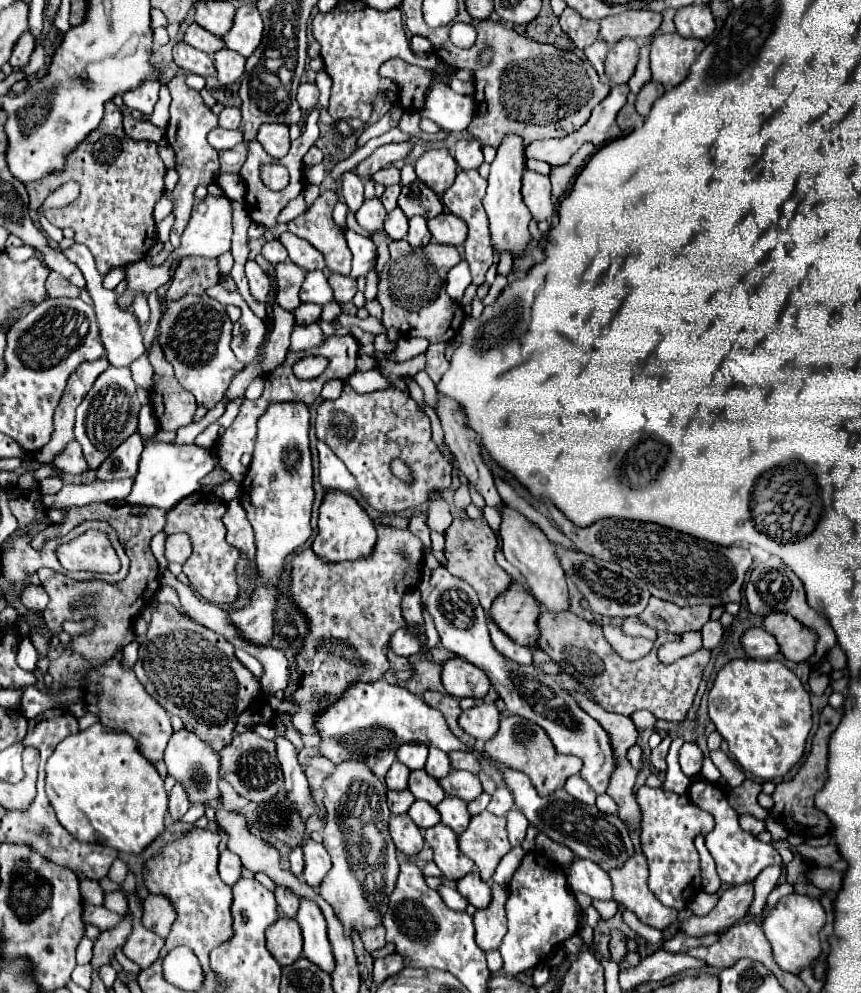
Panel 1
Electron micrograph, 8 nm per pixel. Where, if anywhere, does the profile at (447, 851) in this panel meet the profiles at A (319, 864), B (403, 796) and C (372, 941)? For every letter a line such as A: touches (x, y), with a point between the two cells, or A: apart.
A: apart
B: apart
C: apart

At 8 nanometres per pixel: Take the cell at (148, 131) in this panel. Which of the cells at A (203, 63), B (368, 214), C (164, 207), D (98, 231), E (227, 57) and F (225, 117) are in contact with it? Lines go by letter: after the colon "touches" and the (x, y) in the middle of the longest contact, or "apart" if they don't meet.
A: apart
B: apart
C: apart
D: touches (136, 139)
E: apart
F: apart

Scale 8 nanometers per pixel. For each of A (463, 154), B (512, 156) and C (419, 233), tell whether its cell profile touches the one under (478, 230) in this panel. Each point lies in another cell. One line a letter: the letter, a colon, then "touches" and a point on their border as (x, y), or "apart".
A: touches (468, 169)
B: touches (487, 216)
C: apart

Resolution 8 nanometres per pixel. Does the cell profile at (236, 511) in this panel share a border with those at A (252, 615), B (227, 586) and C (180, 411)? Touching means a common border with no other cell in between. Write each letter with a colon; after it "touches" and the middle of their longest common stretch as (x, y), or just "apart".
A: touches (251, 527)
B: touches (226, 531)
C: apart

